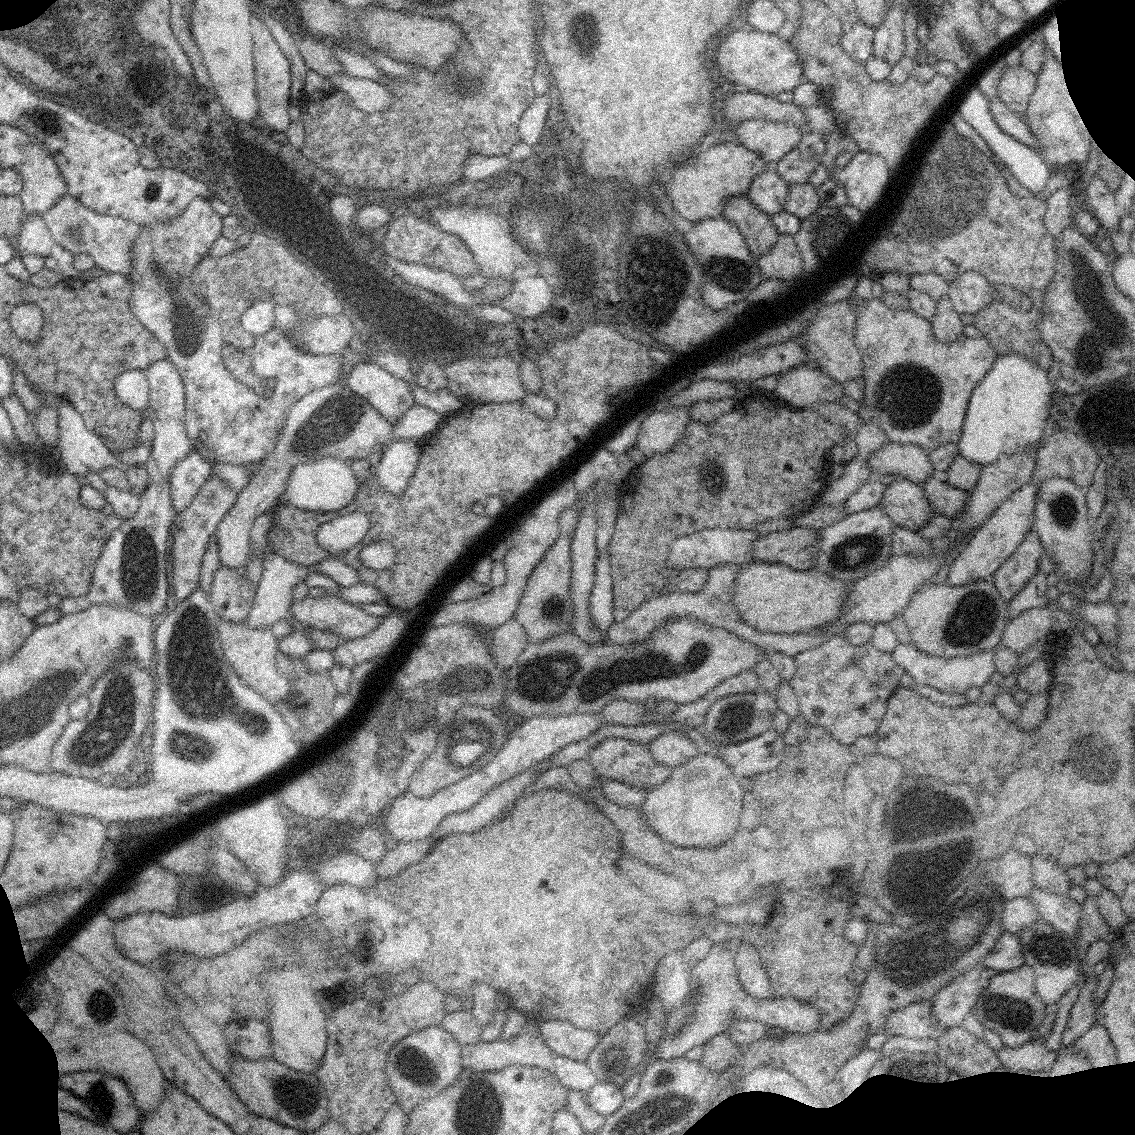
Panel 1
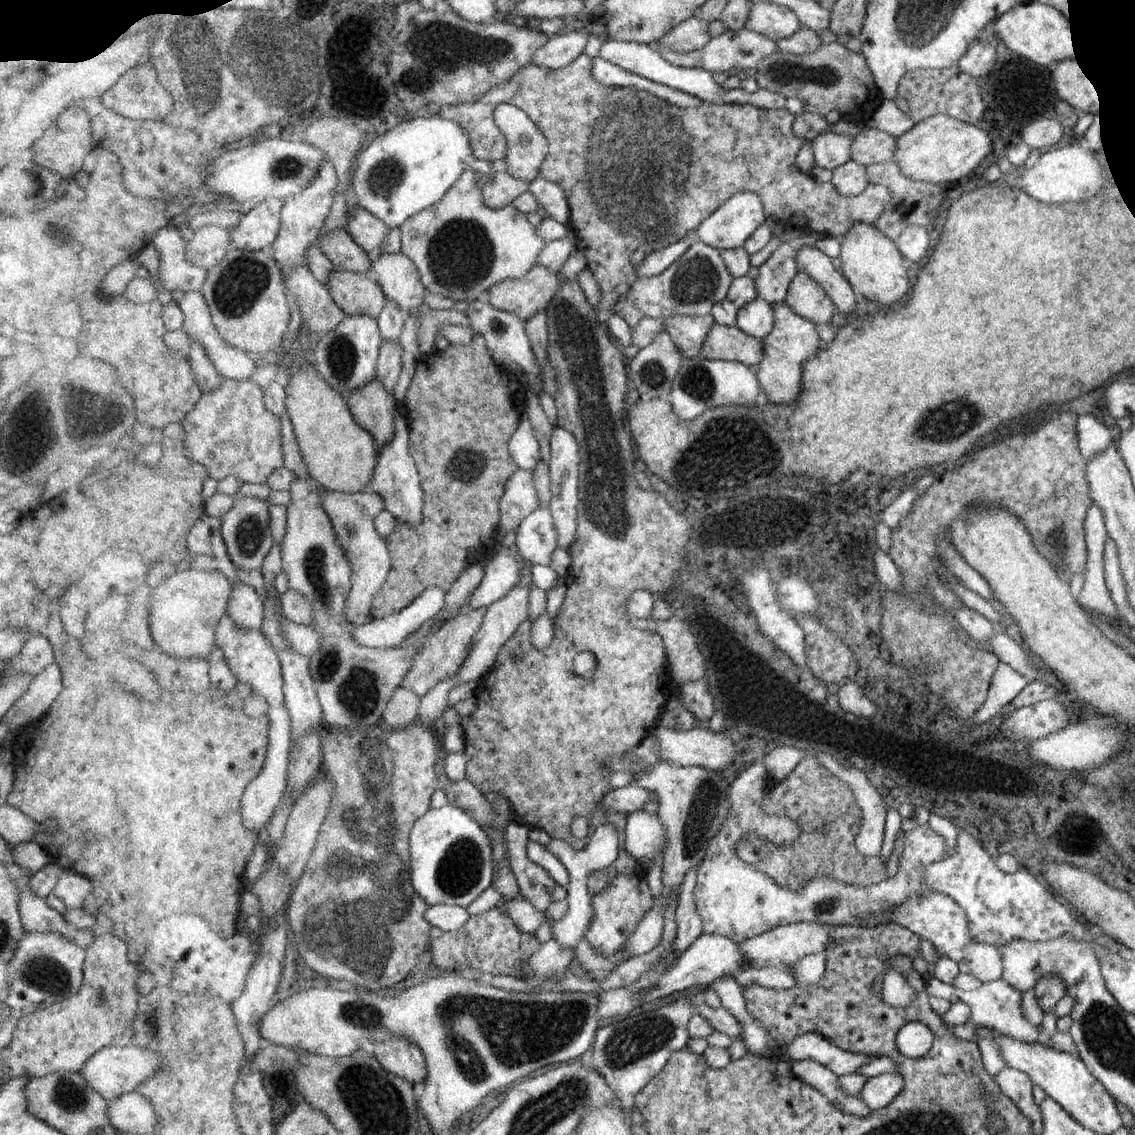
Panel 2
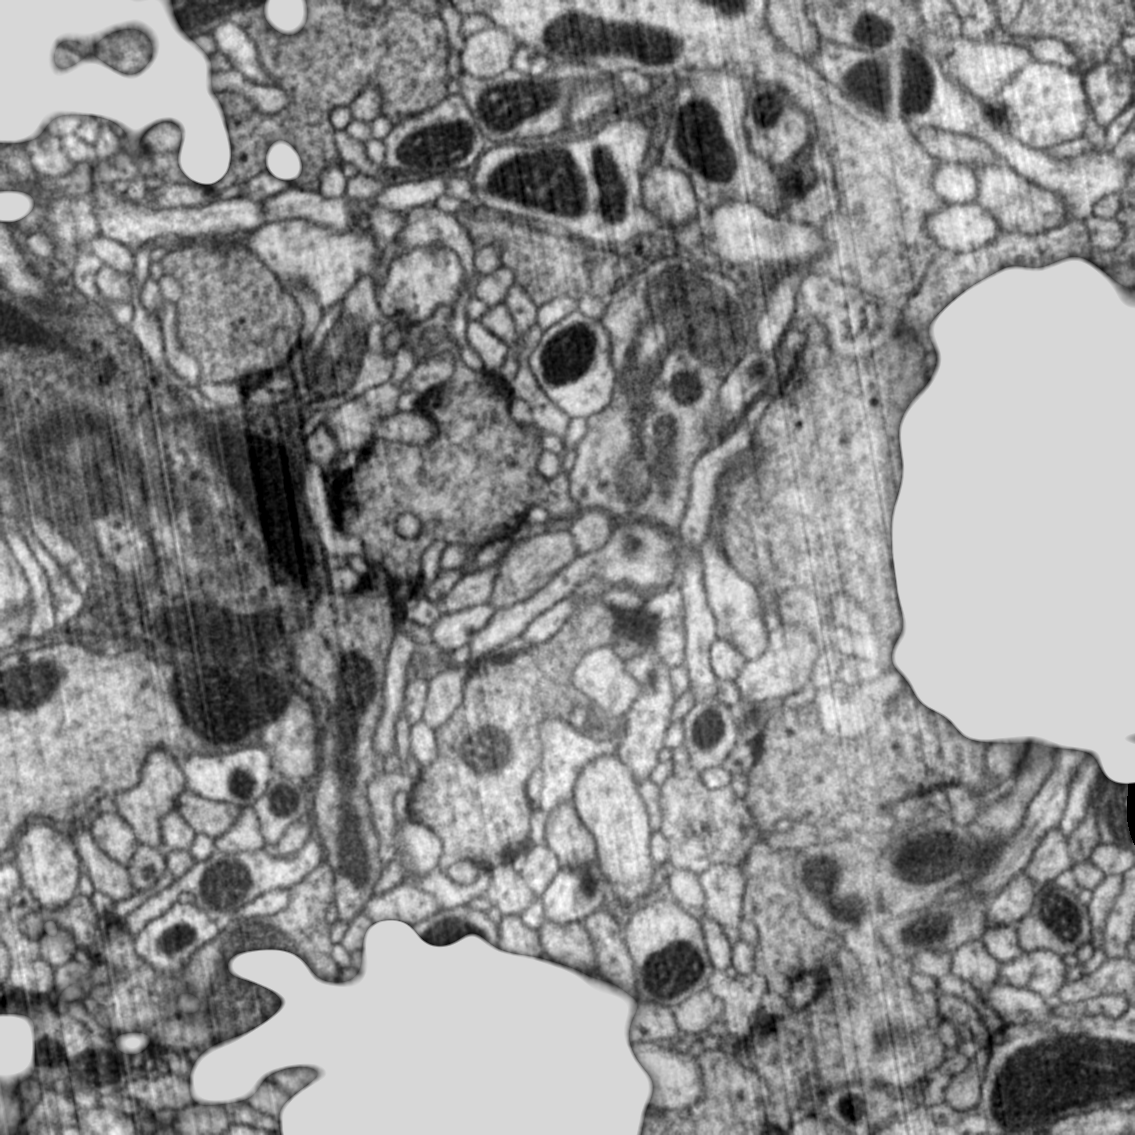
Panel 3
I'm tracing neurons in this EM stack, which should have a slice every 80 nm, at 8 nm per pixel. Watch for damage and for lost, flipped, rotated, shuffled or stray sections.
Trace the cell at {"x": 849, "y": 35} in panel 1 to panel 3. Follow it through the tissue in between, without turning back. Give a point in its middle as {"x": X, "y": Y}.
{"x": 58, "y": 947}

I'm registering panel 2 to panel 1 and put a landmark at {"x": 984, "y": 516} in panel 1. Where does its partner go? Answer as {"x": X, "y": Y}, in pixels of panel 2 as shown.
{"x": 327, "y": 236}

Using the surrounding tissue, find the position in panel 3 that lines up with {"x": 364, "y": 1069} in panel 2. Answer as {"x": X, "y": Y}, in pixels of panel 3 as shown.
{"x": 707, "y": 173}

